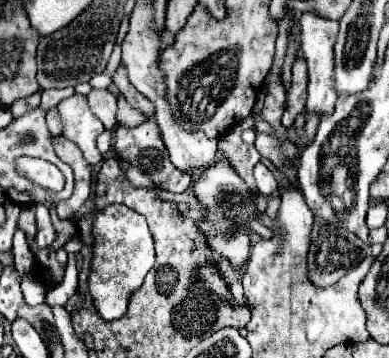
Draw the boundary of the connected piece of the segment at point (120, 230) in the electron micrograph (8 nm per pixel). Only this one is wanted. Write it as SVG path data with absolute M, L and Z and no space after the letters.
M111 204L93 212L93 248L91 248L89 294L106 321L117 320L125 314L129 298L141 288L145 274L153 268L155 250L147 222L141 214L125 204Z

